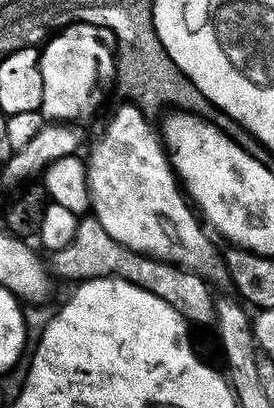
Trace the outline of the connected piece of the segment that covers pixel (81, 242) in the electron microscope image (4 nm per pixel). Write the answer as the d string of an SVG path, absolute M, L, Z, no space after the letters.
M96 218L82 219L78 223L73 241L65 249L58 251L55 258L58 274L66 276L72 282L116 276L118 280L126 280L163 298L163 302L170 304L186 321L205 320L208 316L210 319L214 315L214 301L209 298L209 288L205 285L208 283L196 271L132 252L127 246L113 240Z

